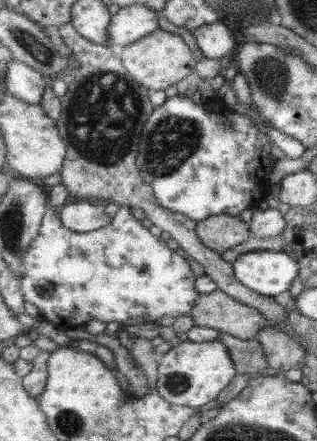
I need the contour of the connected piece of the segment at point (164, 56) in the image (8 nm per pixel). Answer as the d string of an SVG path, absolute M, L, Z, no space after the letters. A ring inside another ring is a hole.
M160 28L150 33L150 36L127 45L119 51L119 54L122 57L123 65L133 76L133 79L143 87L154 89L154 91L164 91L169 85L177 85L179 81L193 76L195 65L197 65L197 61L193 59L193 51L185 43L185 39L177 33L164 31Z

